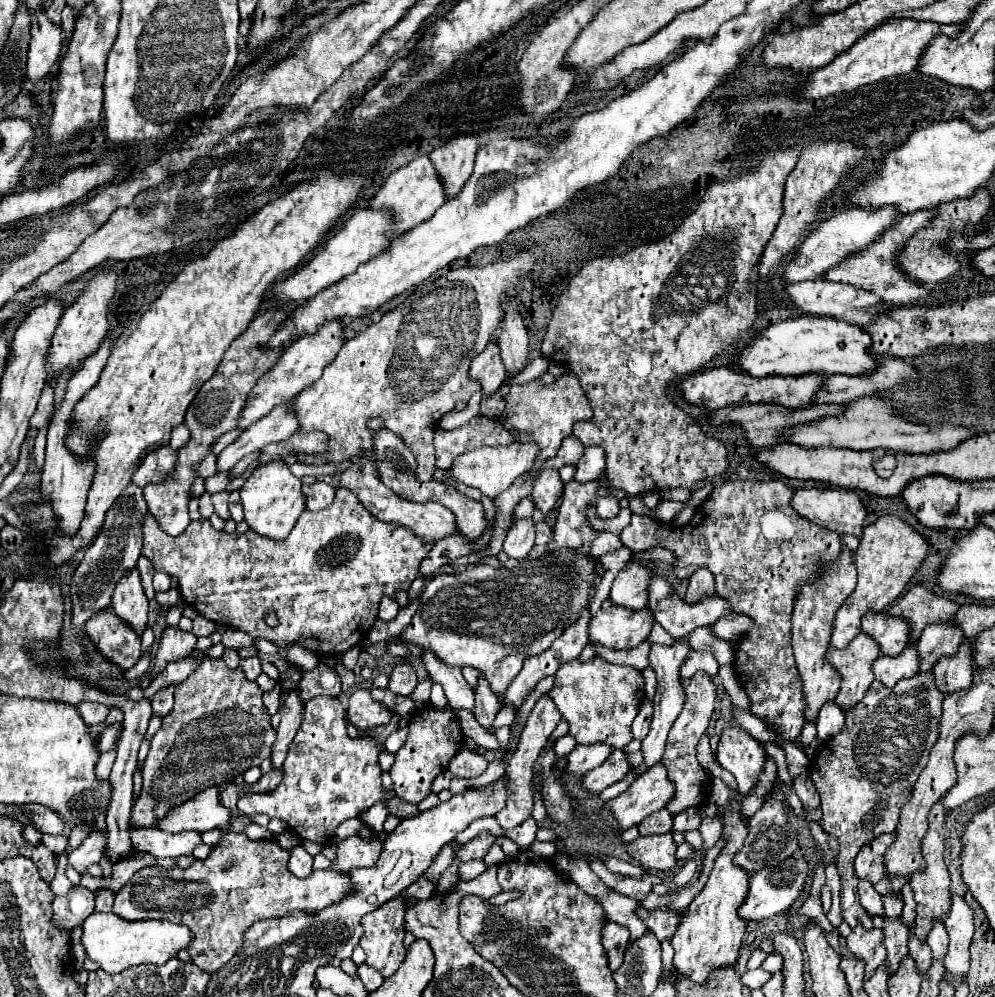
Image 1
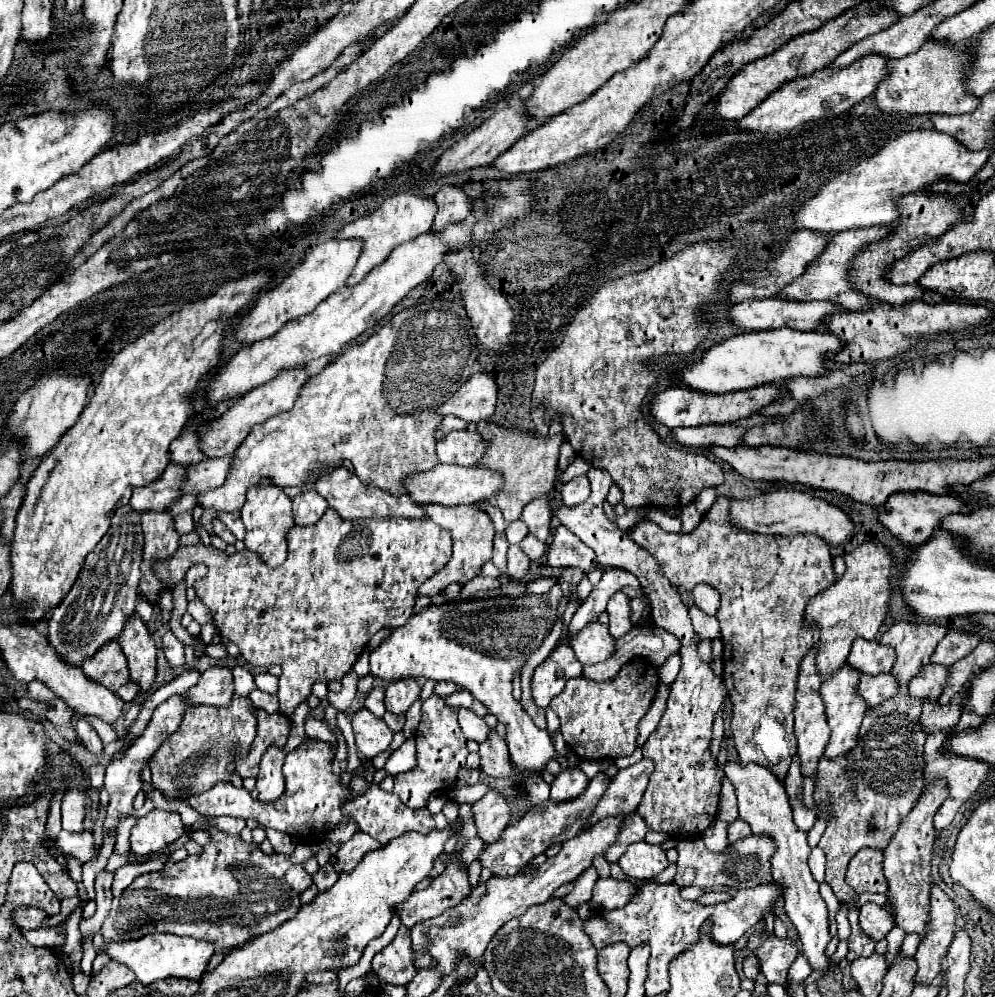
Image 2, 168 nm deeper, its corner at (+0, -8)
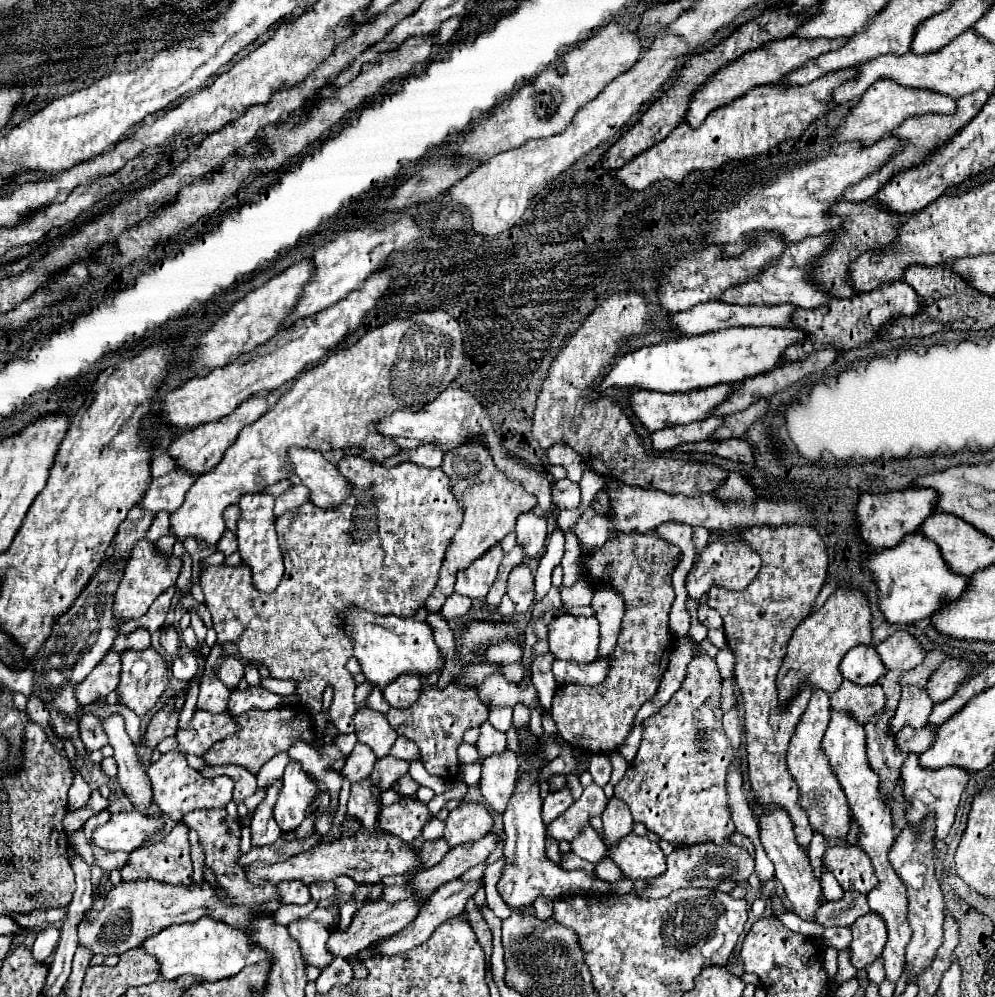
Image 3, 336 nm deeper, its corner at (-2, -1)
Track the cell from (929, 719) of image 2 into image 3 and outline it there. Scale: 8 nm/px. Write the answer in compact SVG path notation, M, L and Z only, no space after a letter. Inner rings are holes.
M907 725L897 733L897 745L905 753L923 753L933 745L933 741L935 741L935 727L931 725L925 725L921 729L913 729L911 725Z

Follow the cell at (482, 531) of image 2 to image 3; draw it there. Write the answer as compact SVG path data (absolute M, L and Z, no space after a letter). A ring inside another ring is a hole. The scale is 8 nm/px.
M497 543L487 553L477 557L467 569L457 573L455 591L461 595L467 595L471 599L485 599L487 591L491 589L491 585L497 577L501 559L503 559L503 549Z

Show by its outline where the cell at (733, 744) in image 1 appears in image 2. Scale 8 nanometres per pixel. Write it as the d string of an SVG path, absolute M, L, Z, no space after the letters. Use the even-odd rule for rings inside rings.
M727 762L725 774L735 786L739 802L739 818L751 826L755 836L769 836L775 842L777 850L769 862L771 862L773 882L783 888L785 914L797 928L803 944L803 954L809 958L813 970L825 970L827 968L825 948L831 940L827 906L819 894L819 884L815 882L807 866L807 858L811 854L811 846L807 844L807 834L801 832L793 822L789 798L785 794L783 784L777 782L777 778L773 778L773 774L759 764L741 766L739 762Z

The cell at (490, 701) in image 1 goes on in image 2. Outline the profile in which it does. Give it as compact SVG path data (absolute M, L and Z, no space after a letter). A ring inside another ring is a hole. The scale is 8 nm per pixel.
M491 730L489 740L485 740L479 746L479 756L481 756L479 770L483 774L487 774L491 778L509 778L513 774L509 750L505 748L505 740L499 738L495 730Z

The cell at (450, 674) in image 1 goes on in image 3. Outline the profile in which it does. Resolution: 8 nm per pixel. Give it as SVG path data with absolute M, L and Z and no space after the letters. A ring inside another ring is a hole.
M483 721L479 725L479 729L481 729L481 735L479 735L479 741L477 741L477 749L481 753L479 759L489 757L491 753L495 753L499 749L505 749L507 741L505 741L505 733L503 731L497 731L489 721Z

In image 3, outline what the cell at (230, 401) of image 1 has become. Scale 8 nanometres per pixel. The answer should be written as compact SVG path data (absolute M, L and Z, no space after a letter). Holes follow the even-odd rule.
M147 537L139 539L137 545L131 551L131 559L127 563L125 575L123 575L123 583L117 589L115 595L115 617L119 617L121 621L127 619L139 619L141 615L147 613L149 605L169 587L175 585L179 571L181 571L181 559L177 555L163 555L155 543L151 543Z

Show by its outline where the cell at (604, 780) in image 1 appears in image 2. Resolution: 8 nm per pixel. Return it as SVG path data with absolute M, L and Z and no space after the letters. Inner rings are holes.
M599 772L591 782L589 786L585 788L583 796L575 798L575 800L569 800L569 802L563 802L563 804L555 804L551 800L547 800L545 804L539 804L537 808L529 810L517 824L513 826L507 826L505 832L501 832L499 840L493 842L493 844L487 844L483 848L483 852L477 856L477 862L485 868L489 868L493 874L497 876L515 876L521 872L521 868L533 860L533 856L539 856L543 854L553 842L561 844L573 836L577 836L581 832L581 824L585 822L585 818L593 812L597 800L603 796L603 792L607 790L609 786L609 778Z

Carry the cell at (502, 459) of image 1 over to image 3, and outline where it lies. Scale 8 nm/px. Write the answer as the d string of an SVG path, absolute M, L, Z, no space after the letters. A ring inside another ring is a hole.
M343 457L339 463L337 463L339 471L351 479L353 483L353 493L351 497L339 505L339 509L323 509L323 507L317 507L313 503L307 503L303 505L303 509L295 509L295 513L283 513L281 517L277 517L277 537L279 537L279 545L281 545L281 551L285 555L285 575L279 583L279 589L275 589L273 593L261 593L259 589L255 589L253 581L251 581L251 567L247 565L237 565L233 569L207 569L203 575L201 575L201 589L205 593L205 603L207 603L207 609L211 611L211 617L213 617L213 629L217 631L217 643L211 647L211 653L207 655L205 659L205 669L215 669L215 663L225 655L223 651L223 645L225 643L237 643L239 647L239 653L241 657L251 657L253 661L269 667L271 671L271 677L275 679L295 679L299 681L299 689L297 689L297 695L301 699L301 703L317 713L321 711L321 695L323 695L323 689L327 685L331 685L335 689L335 695L333 695L333 715L331 715L331 721L335 723L335 727L341 731L341 733L353 733L353 715L357 711L355 707L355 679L353 675L345 669L347 661L353 657L353 639L351 635L347 633L345 629L345 621L343 621L343 613L347 613L351 607L355 609L363 609L363 611L369 611L373 615L397 615L397 617L409 617L409 615L415 615L427 601L427 597L431 595L433 587L437 585L437 577L439 577L439 569L443 565L443 557L447 553L447 547L451 545L451 537L457 533L461 521L463 521L463 507L459 505L457 497L453 495L451 491L451 481L449 477L443 473L441 467L423 467L423 465L417 465L417 463L411 463L411 461L405 461L405 463L399 463L395 467L383 467L379 463L373 463L373 461L367 461L363 457Z

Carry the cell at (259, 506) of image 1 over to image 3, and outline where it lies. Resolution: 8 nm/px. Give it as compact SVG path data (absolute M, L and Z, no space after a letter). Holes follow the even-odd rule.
M245 493L241 497L239 509L241 517L237 523L237 539L243 563L247 563L253 571L253 581L259 591L273 591L283 577L283 553L279 549L279 539L275 531L275 513L273 513L275 497L269 493Z

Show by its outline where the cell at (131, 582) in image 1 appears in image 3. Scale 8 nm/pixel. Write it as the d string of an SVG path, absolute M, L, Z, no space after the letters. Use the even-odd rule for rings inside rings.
M153 647L143 651L127 649L121 655L121 663L119 699L137 715L145 715L169 685L167 663Z

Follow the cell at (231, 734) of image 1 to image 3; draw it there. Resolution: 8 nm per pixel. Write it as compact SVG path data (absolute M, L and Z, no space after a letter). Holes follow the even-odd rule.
M197 709L193 713L191 725L187 729L177 729L175 739L181 753L203 755L213 743L233 735L239 735L239 721L235 721L227 711L215 715L211 711Z

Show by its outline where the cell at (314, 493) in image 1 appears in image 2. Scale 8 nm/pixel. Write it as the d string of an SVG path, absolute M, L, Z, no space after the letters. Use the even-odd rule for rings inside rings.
M313 488L293 498L293 522L301 526L315 524L327 510L327 500L321 498Z

